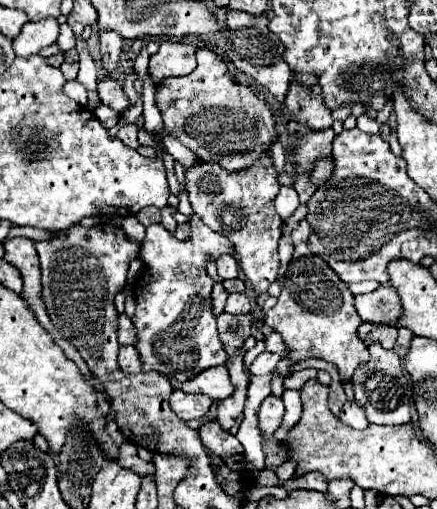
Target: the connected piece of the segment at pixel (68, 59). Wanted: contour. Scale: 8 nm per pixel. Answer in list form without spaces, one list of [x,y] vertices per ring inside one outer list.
[[[73,49],[65,53],[65,61],[63,61],[63,65],[61,65],[61,71],[63,71],[63,75],[65,75],[65,79],[67,79],[67,81],[77,79],[79,63],[77,63],[77,61],[73,61]]]

